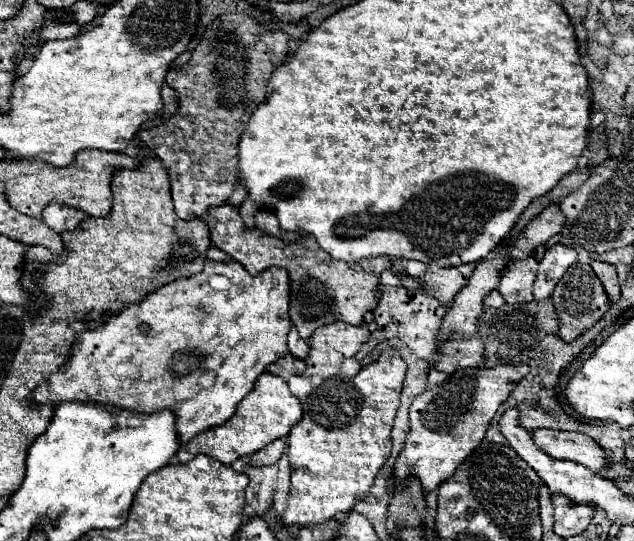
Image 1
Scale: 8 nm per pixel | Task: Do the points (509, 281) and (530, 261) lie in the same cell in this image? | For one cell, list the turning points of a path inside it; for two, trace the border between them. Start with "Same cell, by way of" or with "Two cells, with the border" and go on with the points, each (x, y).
Same cell, by way of (521, 274)

